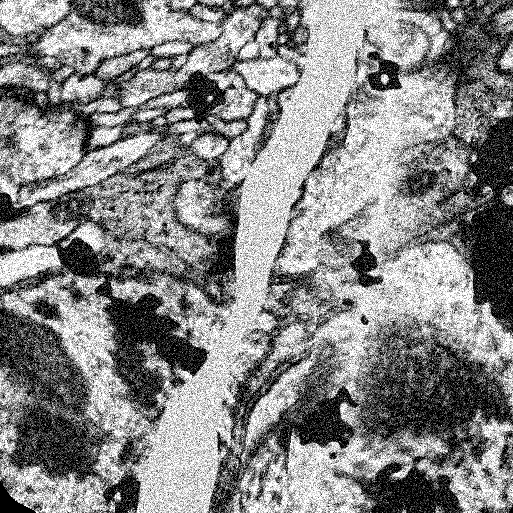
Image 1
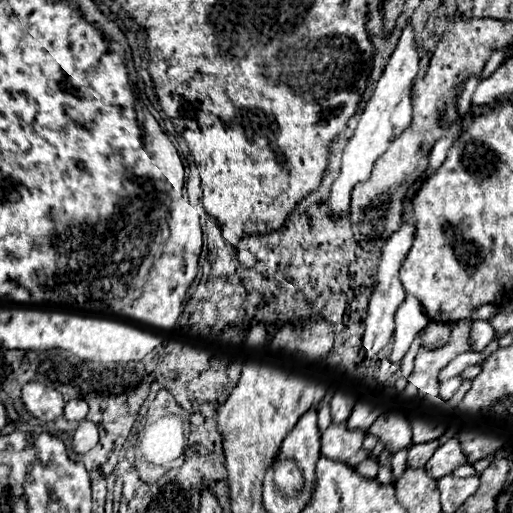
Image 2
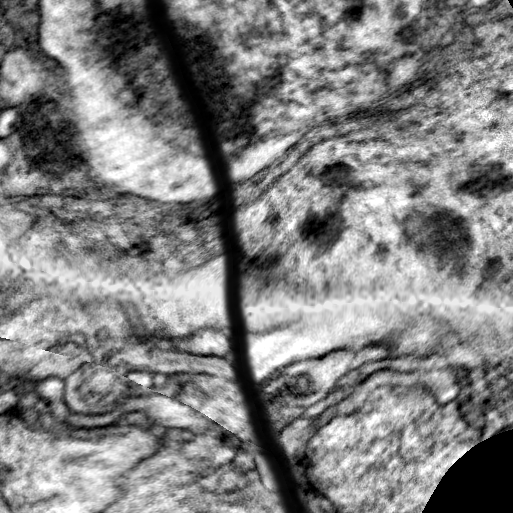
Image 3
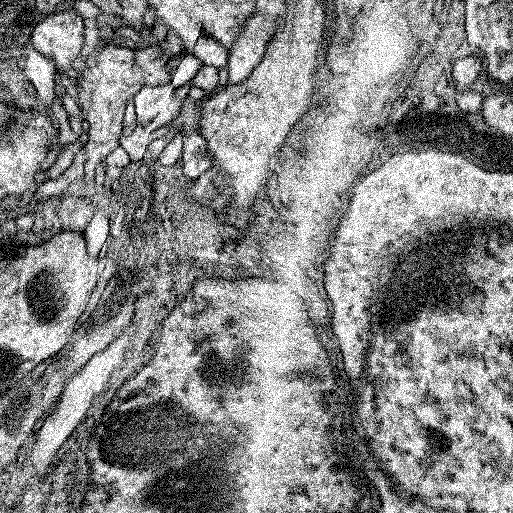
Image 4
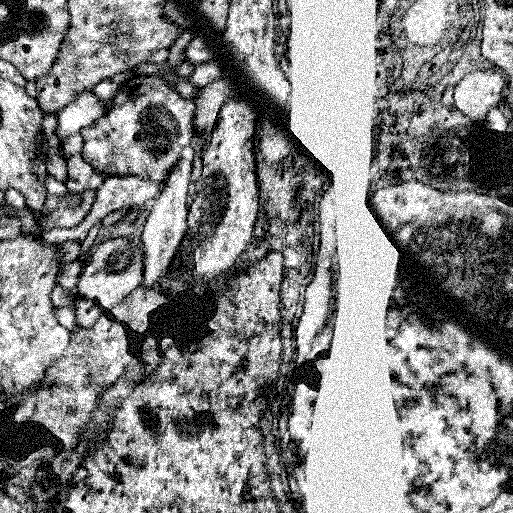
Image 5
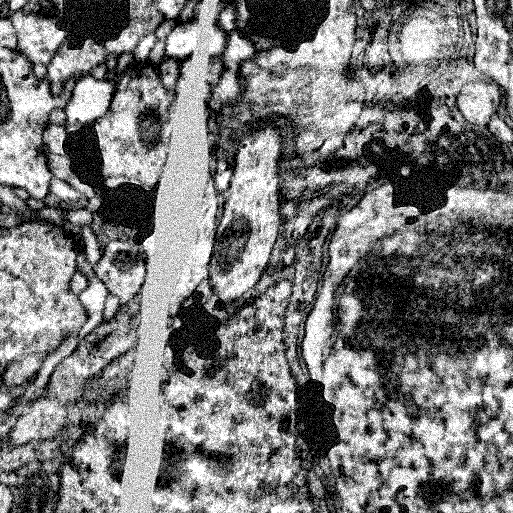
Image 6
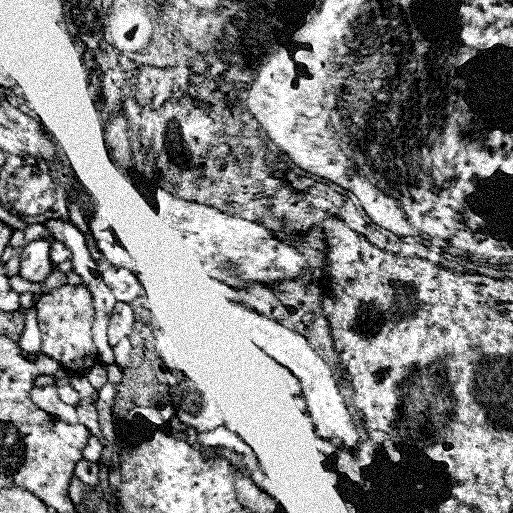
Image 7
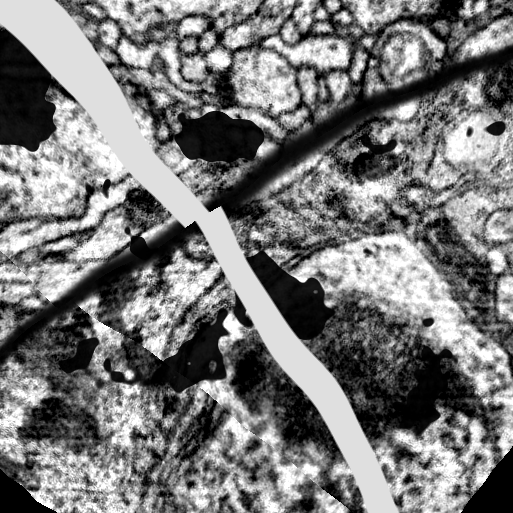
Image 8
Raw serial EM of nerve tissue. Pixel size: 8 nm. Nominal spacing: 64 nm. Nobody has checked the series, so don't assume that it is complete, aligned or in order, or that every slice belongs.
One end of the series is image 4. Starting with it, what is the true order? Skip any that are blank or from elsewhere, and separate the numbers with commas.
4, 2, 1, 8, 7, 3, 6, 5

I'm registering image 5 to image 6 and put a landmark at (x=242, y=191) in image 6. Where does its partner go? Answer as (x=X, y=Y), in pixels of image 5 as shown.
(x=224, y=142)

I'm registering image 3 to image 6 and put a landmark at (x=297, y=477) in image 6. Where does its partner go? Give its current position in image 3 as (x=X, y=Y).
(x=410, y=118)

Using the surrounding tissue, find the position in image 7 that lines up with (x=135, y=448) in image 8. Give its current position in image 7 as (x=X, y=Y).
(x=483, y=292)

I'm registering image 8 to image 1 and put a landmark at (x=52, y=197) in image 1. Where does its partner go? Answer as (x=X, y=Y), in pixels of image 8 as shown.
(x=121, y=204)

